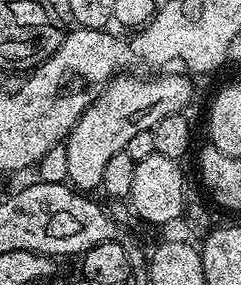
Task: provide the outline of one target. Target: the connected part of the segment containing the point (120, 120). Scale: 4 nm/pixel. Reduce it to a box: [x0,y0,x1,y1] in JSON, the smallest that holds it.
[65,72,192,191]

